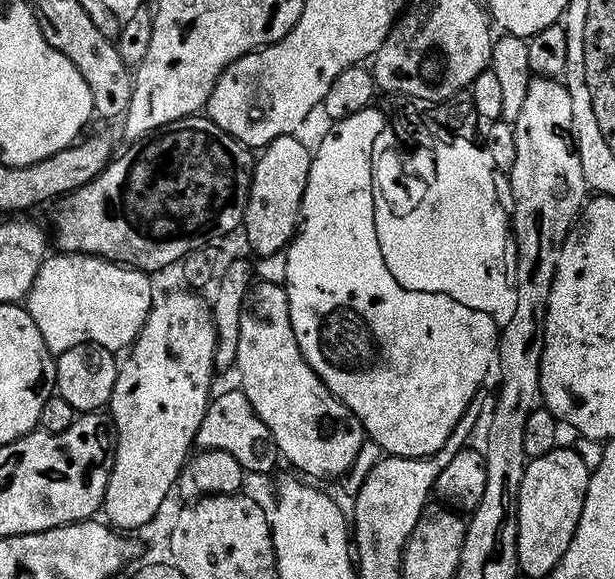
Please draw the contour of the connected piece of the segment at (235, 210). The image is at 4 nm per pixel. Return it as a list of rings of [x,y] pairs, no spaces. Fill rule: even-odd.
[[[210,117],[170,123],[130,146],[127,155],[120,154],[93,182],[54,208],[53,243],[60,252],[96,255],[137,271],[156,273],[174,263],[182,264],[190,251],[214,240],[214,235],[232,235],[233,229],[243,225],[253,155]]]

